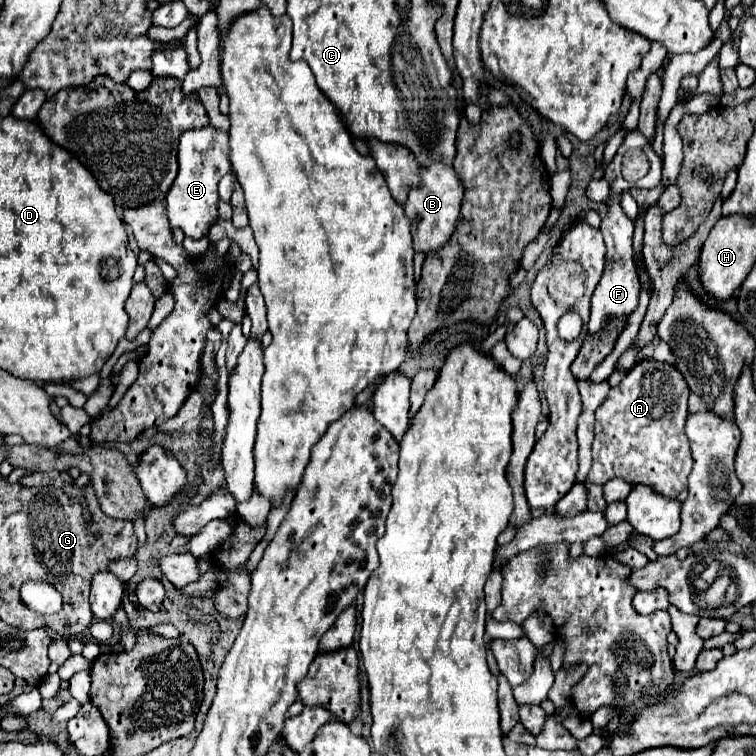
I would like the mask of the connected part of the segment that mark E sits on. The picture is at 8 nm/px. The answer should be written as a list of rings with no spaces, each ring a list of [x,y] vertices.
[[[209,128],[187,130],[179,138],[179,174],[165,196],[165,212],[171,230],[181,228],[189,238],[203,238],[209,228],[219,220],[219,180],[231,170],[229,154],[219,148],[221,132]]]

